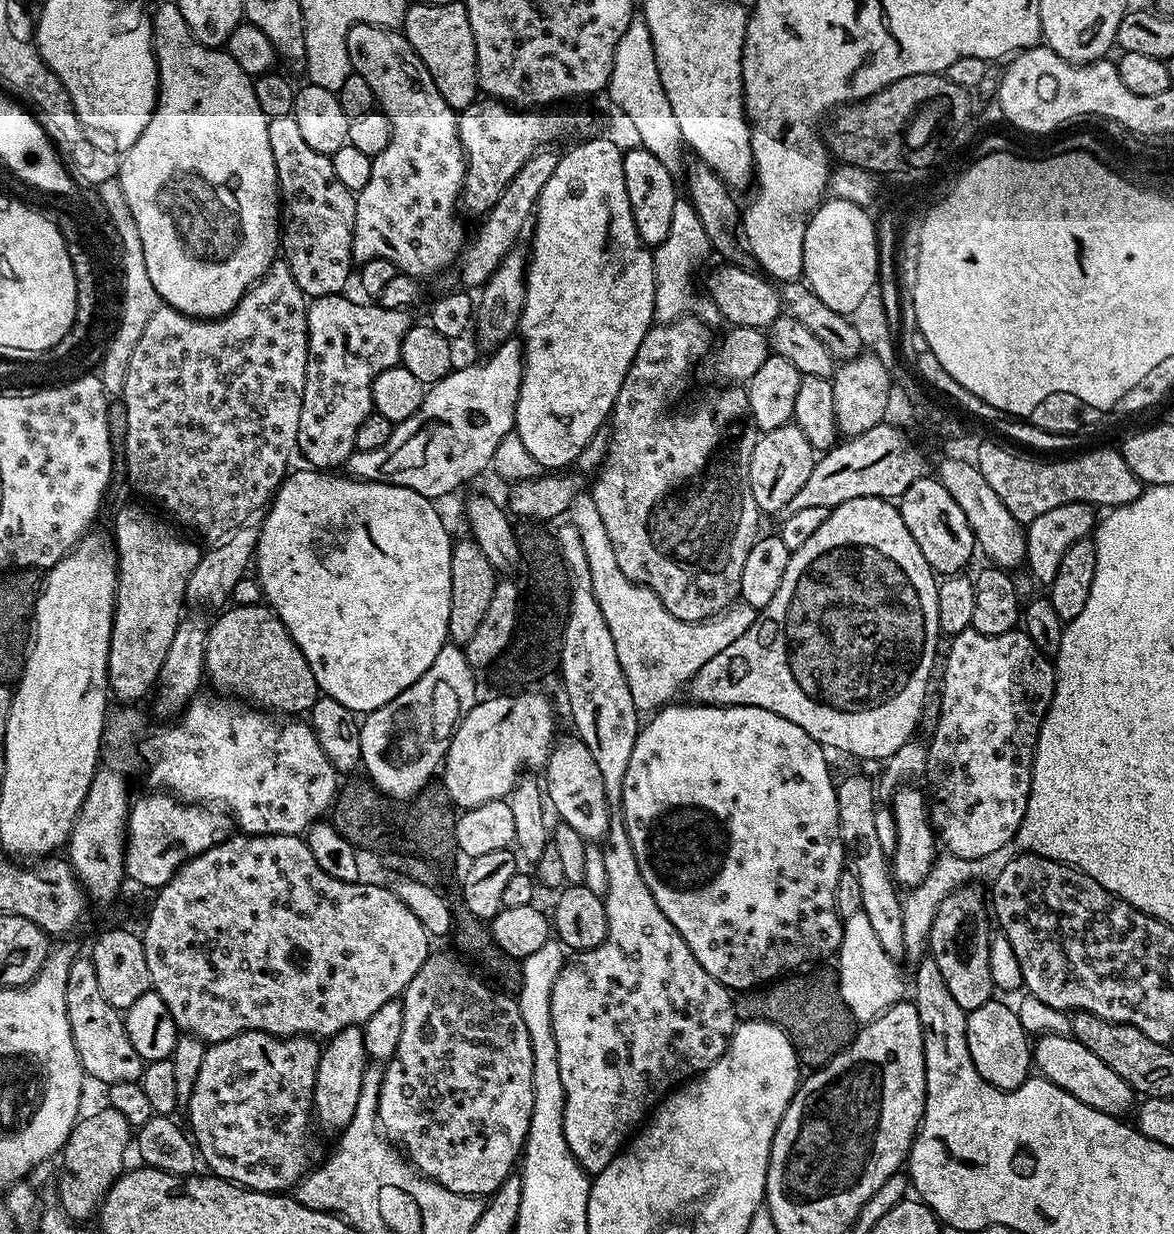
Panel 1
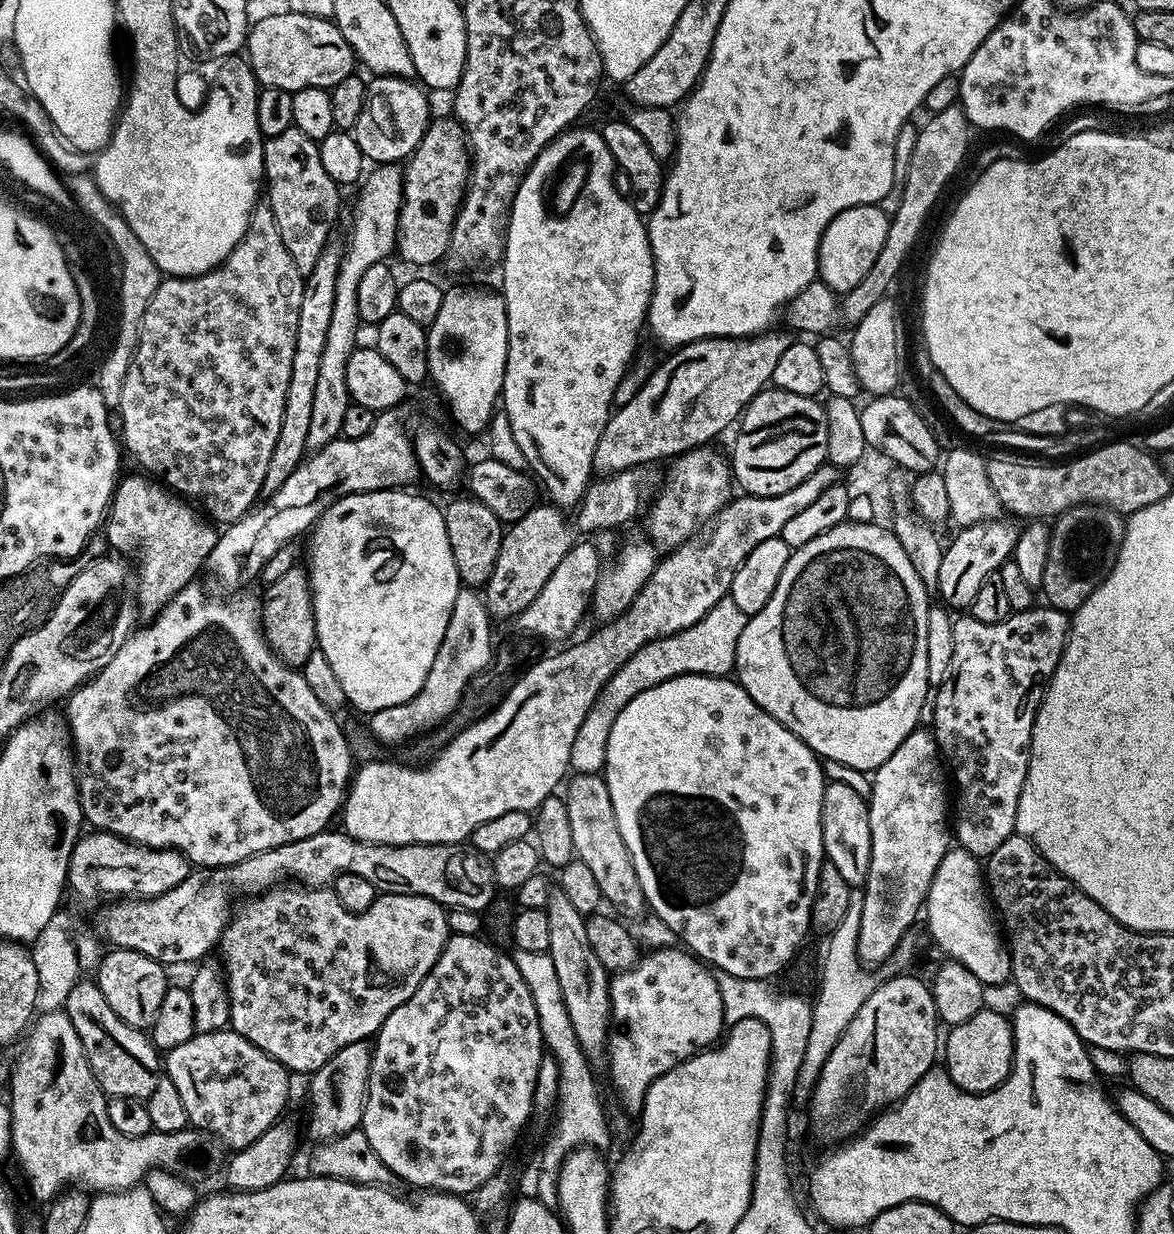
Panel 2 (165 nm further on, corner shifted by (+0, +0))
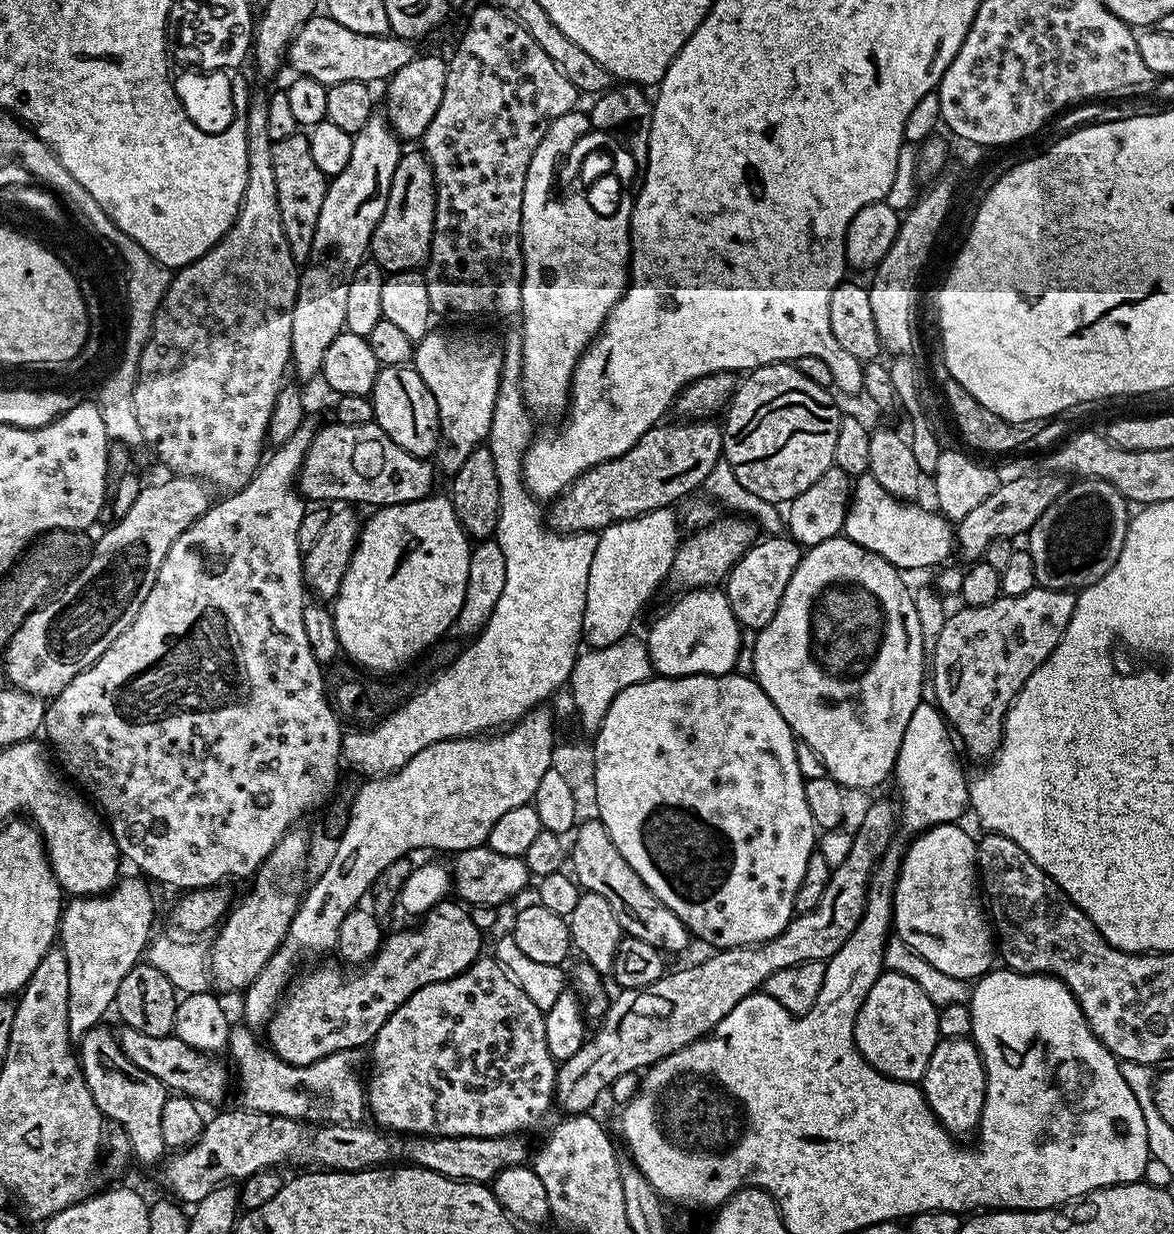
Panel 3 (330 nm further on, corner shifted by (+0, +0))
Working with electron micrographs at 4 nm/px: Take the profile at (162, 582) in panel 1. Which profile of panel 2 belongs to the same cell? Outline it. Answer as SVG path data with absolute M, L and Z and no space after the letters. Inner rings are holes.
M125 475L119 479L106 513L106 529L108 540L117 548L113 548L117 553L137 552L140 555L140 573L134 576L134 595L141 613L155 614L172 601L174 594L197 579L196 575L207 565L210 550L216 545L218 528L199 507L191 508L187 499L170 488L155 482L151 477L139 475Z

